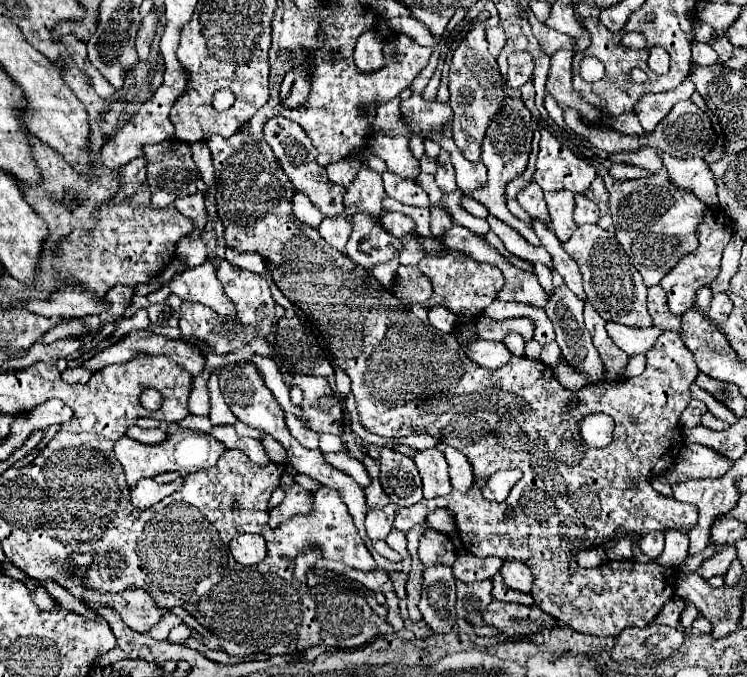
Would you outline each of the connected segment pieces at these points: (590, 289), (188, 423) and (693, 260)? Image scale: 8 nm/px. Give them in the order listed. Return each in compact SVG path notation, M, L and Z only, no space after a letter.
M595 223L581 225L579 227L579 269L583 273L583 287L585 287L587 299L591 303L595 299L605 301L605 311L599 313L605 321L617 321L617 323L625 323L625 325L631 325L631 327L649 327L649 325L653 325L653 321L649 317L649 311L647 311L647 287L643 285L639 271L631 265L629 257L625 255L623 247L619 245L615 233L603 229Z
M189 415L179 425L181 427L189 427L189 429L197 429L197 431L203 431L203 433L209 433L211 427L213 427L207 415Z
M715 211L715 213L707 213L703 223L697 227L697 233L699 233L699 249L689 253L687 257L683 257L667 275L665 279L661 279L661 287L667 291L667 303L669 303L669 309L671 313L675 315L683 315L687 309L691 309L695 305L695 295L697 295L697 289L701 285L709 285L717 273L719 273L719 261L721 261L721 253L725 249L725 245L731 241L731 229L727 229L729 225L729 219L725 217L723 211Z

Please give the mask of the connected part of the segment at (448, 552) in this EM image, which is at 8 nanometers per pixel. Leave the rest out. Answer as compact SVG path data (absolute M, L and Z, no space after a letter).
M425 529L425 533L421 535L417 553L419 553L419 559L423 561L423 565L437 565L437 563L453 565L453 561L455 561L453 543L449 541L447 535L443 535L435 529Z

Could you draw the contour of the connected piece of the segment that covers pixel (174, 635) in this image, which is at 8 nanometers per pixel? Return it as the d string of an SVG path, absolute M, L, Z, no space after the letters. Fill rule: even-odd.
M185 623L177 625L177 627L171 629L171 633L169 633L169 641L171 641L171 643L185 643L187 637L189 637L189 627L187 627Z

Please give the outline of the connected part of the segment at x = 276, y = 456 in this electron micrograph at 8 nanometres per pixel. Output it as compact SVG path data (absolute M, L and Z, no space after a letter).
M263 435L261 443L263 443L263 447L265 447L265 451L267 451L267 455L271 457L273 463L285 464L283 462L287 461L287 453L279 442L273 439L273 437L269 437L269 435Z

